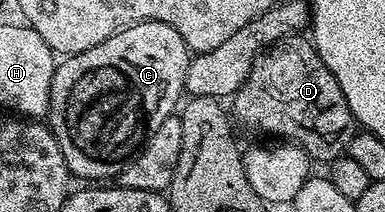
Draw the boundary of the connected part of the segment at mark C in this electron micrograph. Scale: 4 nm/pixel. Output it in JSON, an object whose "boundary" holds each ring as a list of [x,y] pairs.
{"boundary":[[[141,20],[139,24],[132,24],[129,28],[122,28],[118,32],[112,32],[108,39],[100,42],[100,46],[92,46],[92,50],[84,50],[75,56],[67,56],[55,67],[52,74],[52,86],[50,87],[50,111],[48,113],[48,127],[53,132],[56,142],[66,159],[66,165],[71,177],[82,179],[82,182],[106,182],[109,178],[117,177],[124,165],[137,153],[138,149],[146,143],[147,138],[164,122],[164,118],[175,115],[180,101],[184,96],[186,86],[186,71],[190,65],[192,53],[186,47],[184,38],[172,30],[170,24],[156,22],[155,20]]]}

